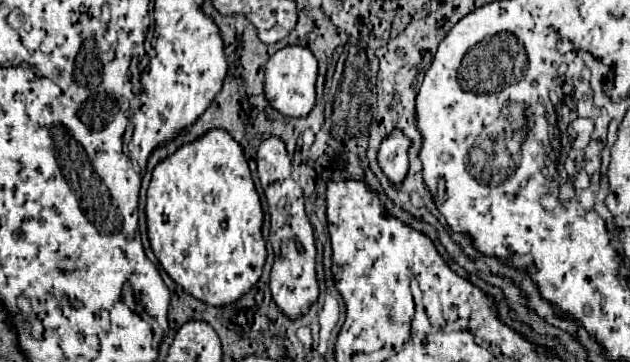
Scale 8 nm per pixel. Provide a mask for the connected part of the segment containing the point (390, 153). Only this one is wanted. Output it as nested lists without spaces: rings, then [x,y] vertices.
[[[393,131],[379,147],[379,167],[389,177],[389,183],[393,187],[399,187],[407,175],[409,159],[407,159],[409,139],[401,135],[401,131]]]

